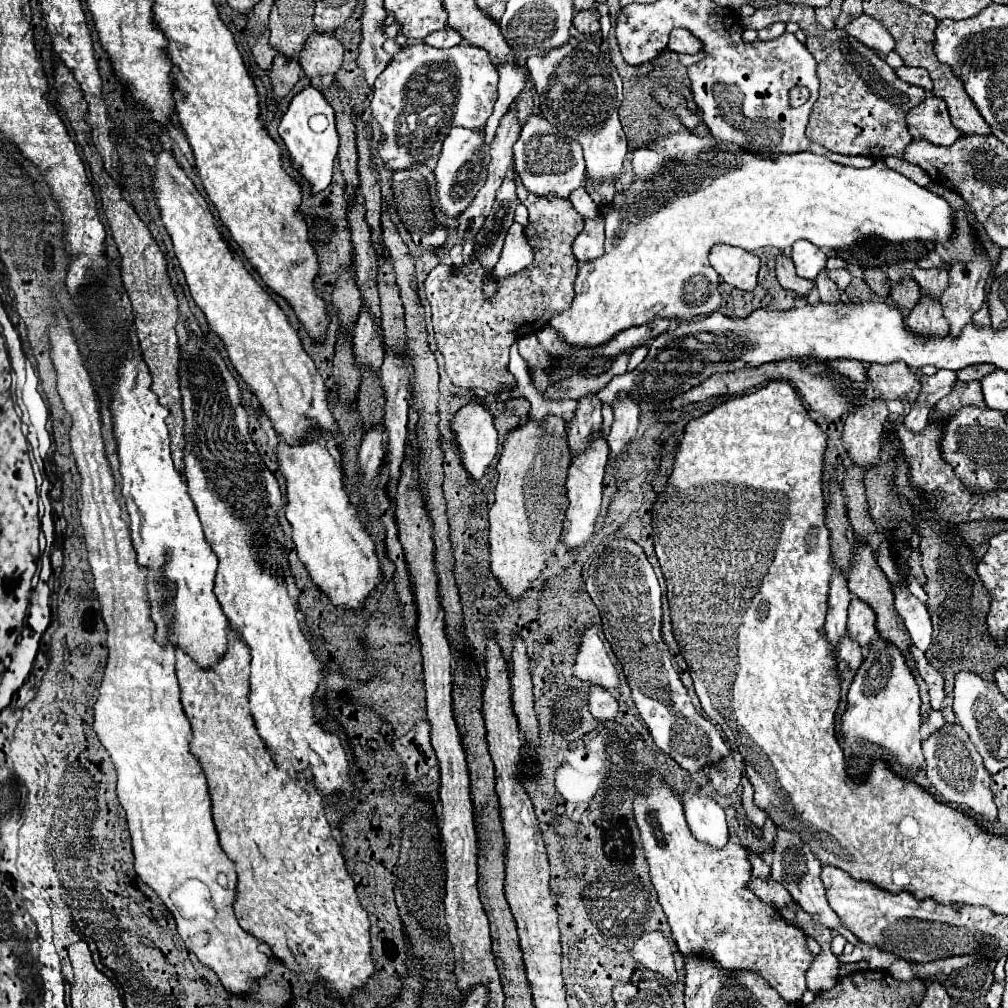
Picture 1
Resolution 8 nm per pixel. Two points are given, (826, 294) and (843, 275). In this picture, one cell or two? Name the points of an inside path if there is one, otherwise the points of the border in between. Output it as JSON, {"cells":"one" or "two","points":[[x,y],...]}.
{"cells":"two","points":[[827,270],[826,274],[836,283],[836,286],[839,288],[839,291],[843,293]]}

